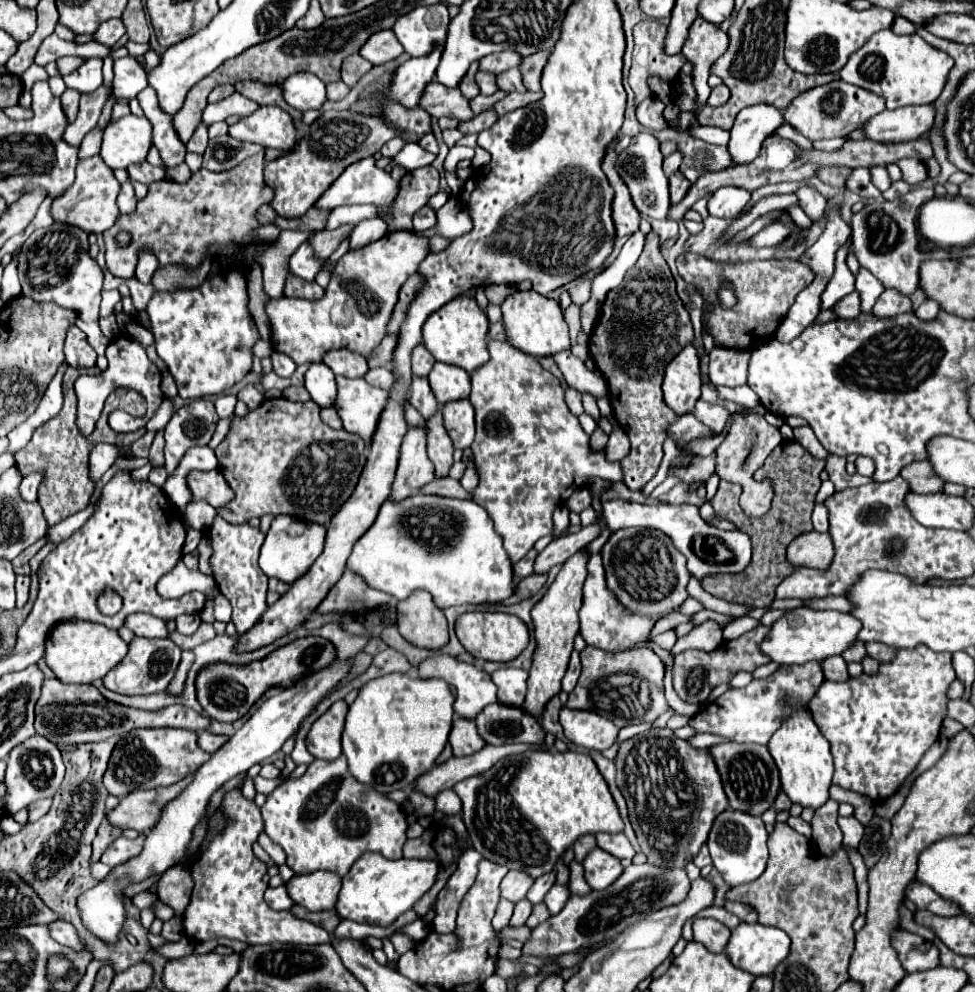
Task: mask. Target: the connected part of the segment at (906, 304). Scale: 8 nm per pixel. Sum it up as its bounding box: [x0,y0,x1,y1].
[874,291,912,317]

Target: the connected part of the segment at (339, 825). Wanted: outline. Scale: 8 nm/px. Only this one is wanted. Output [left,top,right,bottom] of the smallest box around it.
[262,755,408,877]

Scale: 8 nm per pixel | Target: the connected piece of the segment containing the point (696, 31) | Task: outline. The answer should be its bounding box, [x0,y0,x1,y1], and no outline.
[682,17,728,105]

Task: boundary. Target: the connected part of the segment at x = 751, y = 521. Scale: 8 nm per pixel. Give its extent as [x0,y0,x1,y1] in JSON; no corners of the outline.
[702,441,826,607]

